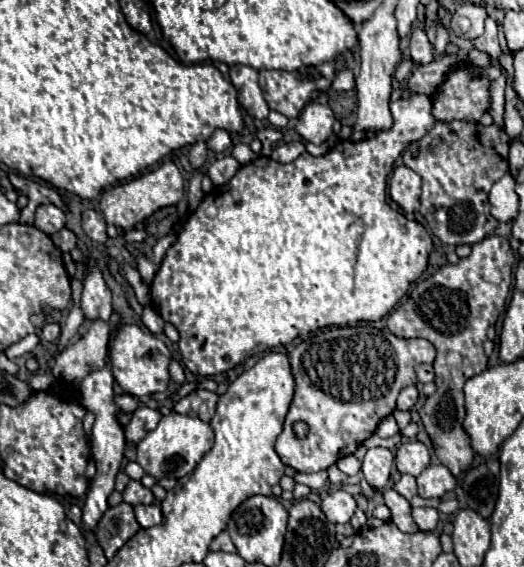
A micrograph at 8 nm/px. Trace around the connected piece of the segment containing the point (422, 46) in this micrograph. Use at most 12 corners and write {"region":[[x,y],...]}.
{"region":[[421,27],[411,29],[409,51],[415,63],[433,61],[433,47]]}

